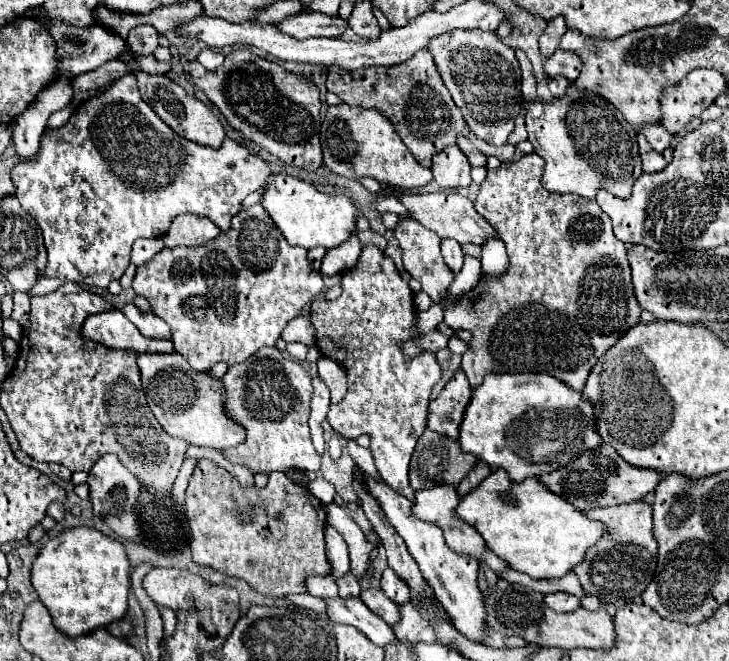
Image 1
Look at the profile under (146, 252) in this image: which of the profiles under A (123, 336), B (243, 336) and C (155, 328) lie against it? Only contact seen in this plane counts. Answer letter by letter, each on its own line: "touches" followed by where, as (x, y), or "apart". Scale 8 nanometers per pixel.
A: apart
B: touches (151, 258)
C: apart

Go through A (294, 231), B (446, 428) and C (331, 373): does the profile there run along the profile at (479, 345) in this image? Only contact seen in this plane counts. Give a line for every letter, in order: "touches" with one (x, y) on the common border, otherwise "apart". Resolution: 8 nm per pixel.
A: apart
B: touches (466, 378)
C: apart

